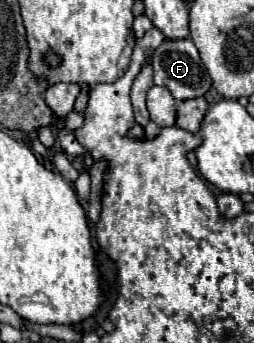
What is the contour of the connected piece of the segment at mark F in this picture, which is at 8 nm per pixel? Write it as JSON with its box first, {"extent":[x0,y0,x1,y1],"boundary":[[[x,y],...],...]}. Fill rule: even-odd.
{"extent":[154,38,210,102],"boundary":[[[166,38],[156,50],[154,50],[154,84],[156,86],[164,86],[172,92],[172,96],[176,98],[176,102],[182,100],[190,100],[190,98],[200,98],[210,90],[210,76],[206,74],[206,70],[202,68],[200,62],[200,54],[196,50],[196,46],[192,44],[190,38],[182,38],[182,40],[170,40]]]}

